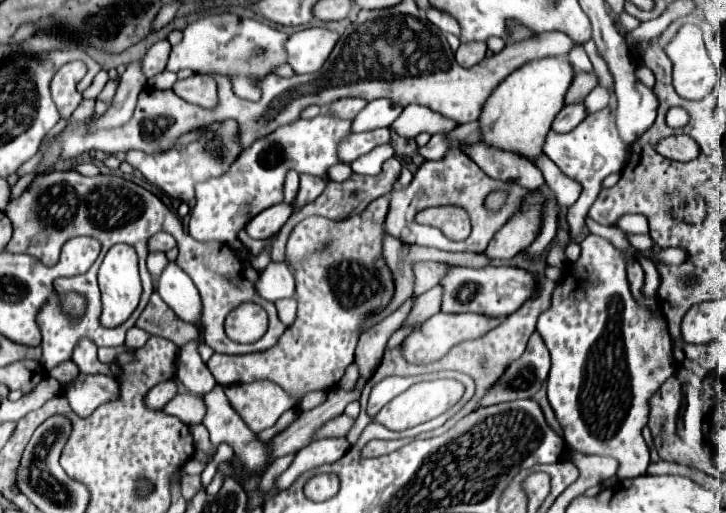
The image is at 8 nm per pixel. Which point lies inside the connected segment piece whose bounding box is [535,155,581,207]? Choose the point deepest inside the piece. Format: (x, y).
(566, 190)

